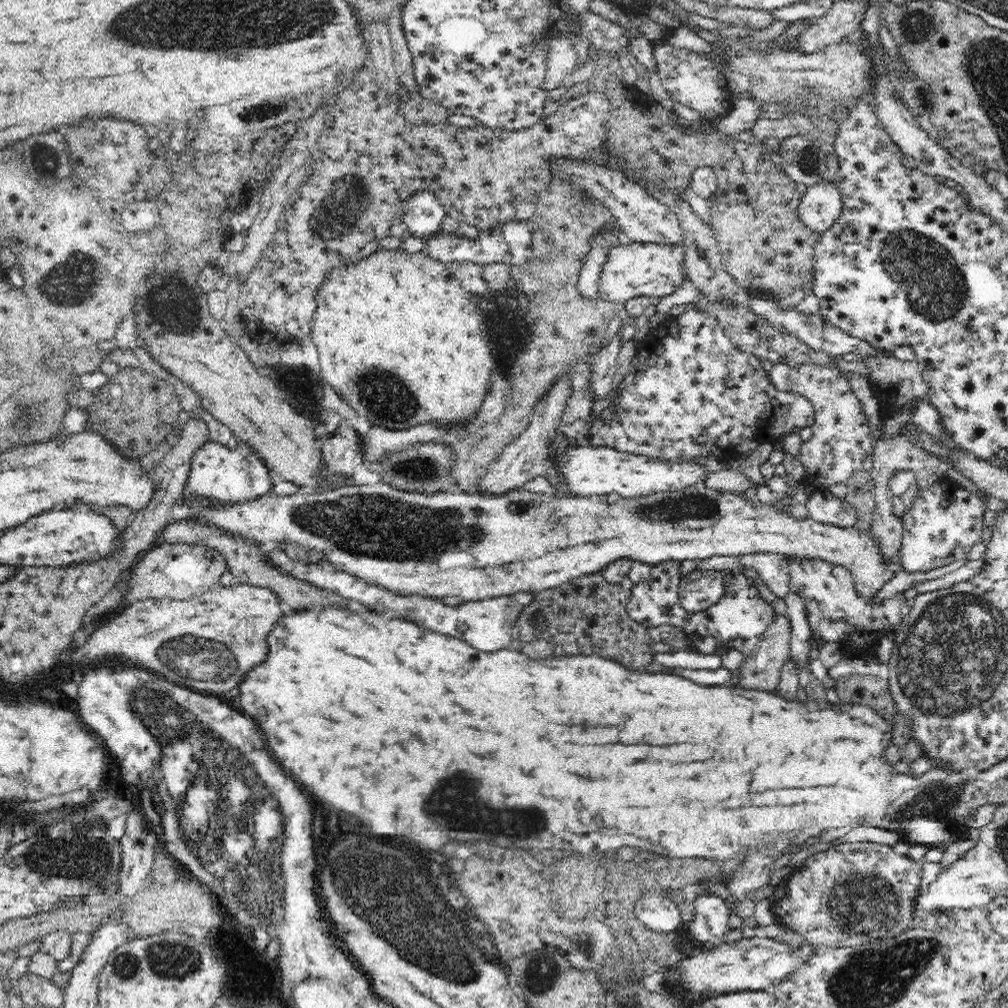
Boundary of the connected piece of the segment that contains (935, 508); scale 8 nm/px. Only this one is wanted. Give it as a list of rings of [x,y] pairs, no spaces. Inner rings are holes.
[[[939,478],[924,485],[902,517],[904,534],[900,561],[908,571],[923,571],[940,568],[968,556],[972,546],[980,542],[987,511],[982,498],[970,496],[952,480]]]

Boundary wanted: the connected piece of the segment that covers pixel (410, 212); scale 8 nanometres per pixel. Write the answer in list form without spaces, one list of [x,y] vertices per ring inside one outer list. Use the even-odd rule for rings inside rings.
[[[430,193],[414,196],[406,205],[401,217],[409,234],[418,240],[430,240],[442,235],[445,209]]]

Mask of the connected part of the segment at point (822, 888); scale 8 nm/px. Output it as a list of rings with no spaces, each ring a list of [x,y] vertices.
[[[839,841],[829,849],[810,856],[801,867],[794,869],[788,884],[790,894],[782,900],[782,904],[771,906],[774,922],[810,938],[808,945],[812,955],[824,948],[850,948],[852,944],[862,947],[864,942],[872,940],[888,942],[896,939],[900,934],[917,927],[914,920],[918,898],[922,895],[922,863],[894,852],[890,845]]]

